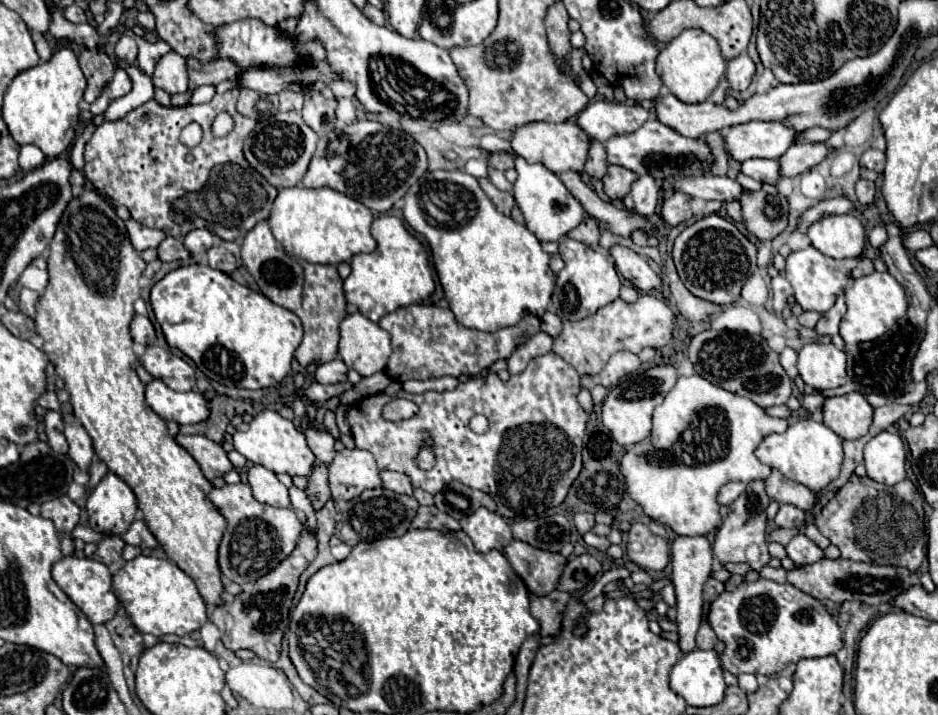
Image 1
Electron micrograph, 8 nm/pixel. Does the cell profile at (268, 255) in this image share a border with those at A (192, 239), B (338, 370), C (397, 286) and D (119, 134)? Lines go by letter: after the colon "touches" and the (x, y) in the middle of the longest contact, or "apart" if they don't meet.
A: apart
B: touches (328, 361)
C: touches (343, 292)
D: touches (252, 227)

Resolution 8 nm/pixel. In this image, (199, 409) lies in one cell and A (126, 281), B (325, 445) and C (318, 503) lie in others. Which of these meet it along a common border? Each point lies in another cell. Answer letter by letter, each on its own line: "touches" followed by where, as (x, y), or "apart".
A: touches (150, 407)
B: apart
C: apart

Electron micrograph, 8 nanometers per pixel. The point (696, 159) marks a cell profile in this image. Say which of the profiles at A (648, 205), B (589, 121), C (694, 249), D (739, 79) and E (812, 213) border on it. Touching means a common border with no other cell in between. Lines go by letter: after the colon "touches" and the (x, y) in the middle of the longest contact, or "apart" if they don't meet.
A: touches (649, 174)
B: touches (629, 134)
C: apart
D: apart
E: apart

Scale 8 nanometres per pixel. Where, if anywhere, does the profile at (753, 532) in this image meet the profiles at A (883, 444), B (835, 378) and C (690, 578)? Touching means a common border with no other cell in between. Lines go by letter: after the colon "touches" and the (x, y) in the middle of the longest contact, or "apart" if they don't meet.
A: apart
B: apart
C: touches (711, 547)

